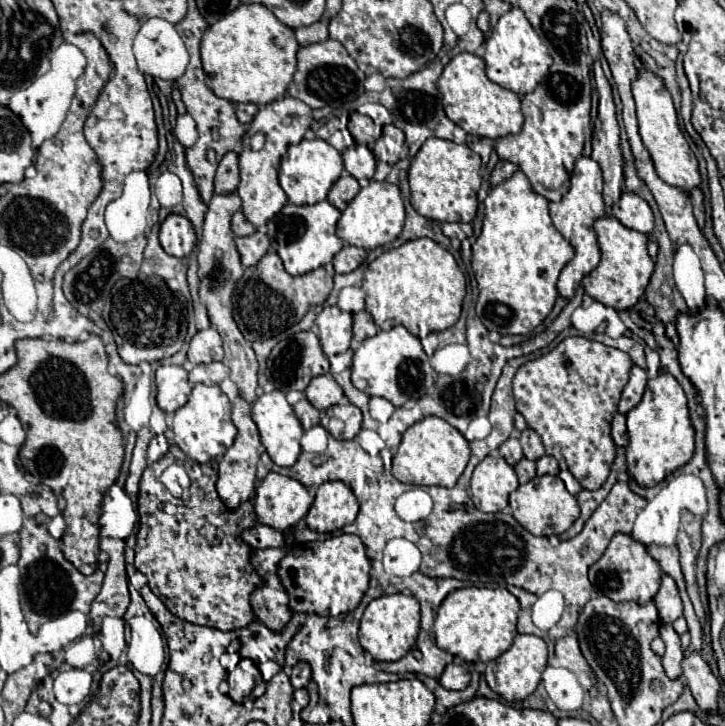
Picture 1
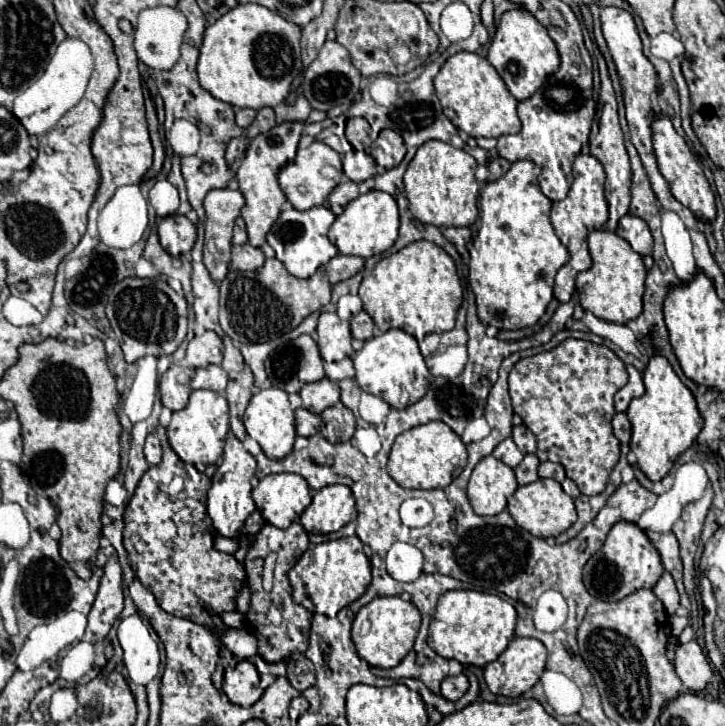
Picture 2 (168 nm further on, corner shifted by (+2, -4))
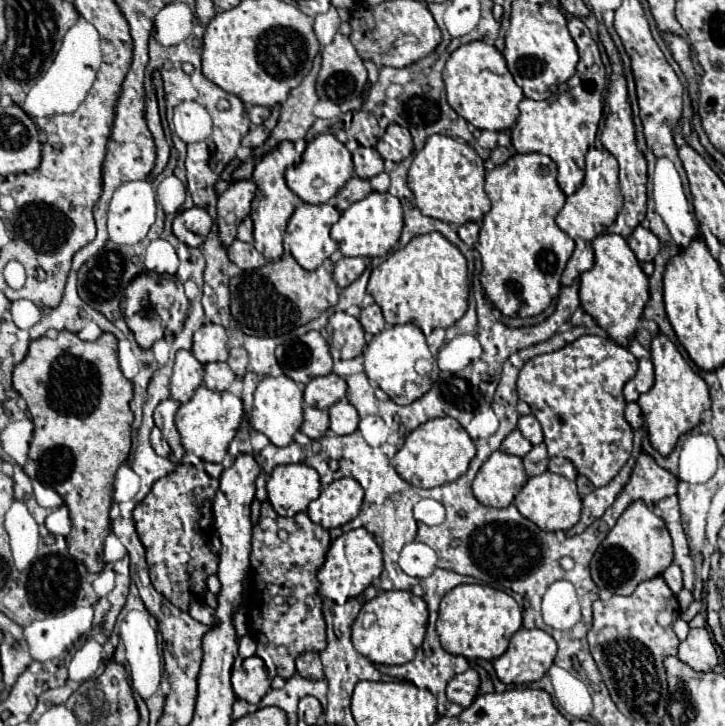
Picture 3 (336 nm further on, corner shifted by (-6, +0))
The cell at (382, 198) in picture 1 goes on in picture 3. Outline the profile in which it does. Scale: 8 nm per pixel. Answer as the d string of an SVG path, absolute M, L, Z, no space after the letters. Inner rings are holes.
M370 193L362 201L352 203L332 227L330 235L346 257L382 257L398 243L402 233L402 205L390 193Z

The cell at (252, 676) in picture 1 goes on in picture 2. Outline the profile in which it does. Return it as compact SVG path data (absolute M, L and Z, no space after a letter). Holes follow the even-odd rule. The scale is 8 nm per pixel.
M238 661L234 667L224 671L224 693L240 707L250 707L262 697L260 675L254 663Z

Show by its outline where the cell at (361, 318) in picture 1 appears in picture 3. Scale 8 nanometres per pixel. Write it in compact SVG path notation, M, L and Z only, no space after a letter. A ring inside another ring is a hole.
M376 303L362 309L360 323L362 323L364 331L366 331L366 333L372 333L372 335L380 333L380 331L386 327L386 321L384 321L384 317L382 317L382 309L380 309Z

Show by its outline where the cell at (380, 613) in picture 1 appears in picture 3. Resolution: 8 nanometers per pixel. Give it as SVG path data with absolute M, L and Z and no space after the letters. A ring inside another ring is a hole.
M380 591L372 601L364 603L358 619L352 625L352 643L358 653L368 657L372 663L380 665L404 665L412 661L416 649L422 645L424 633L426 633L426 621L428 621L428 609L422 597L416 597L412 591Z

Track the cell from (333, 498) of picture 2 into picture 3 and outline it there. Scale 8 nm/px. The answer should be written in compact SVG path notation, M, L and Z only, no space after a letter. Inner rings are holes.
M338 479L322 489L320 497L308 505L308 517L324 527L334 529L352 521L362 507L364 491L354 479Z

